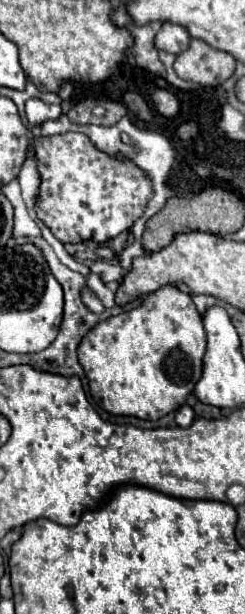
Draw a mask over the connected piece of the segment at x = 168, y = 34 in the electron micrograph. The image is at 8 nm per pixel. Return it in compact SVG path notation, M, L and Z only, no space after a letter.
M163 23L159 33L155 35L155 47L159 51L167 51L167 53L181 53L183 49L187 49L189 45L189 33L187 29L183 29L181 25L173 25L173 23Z

